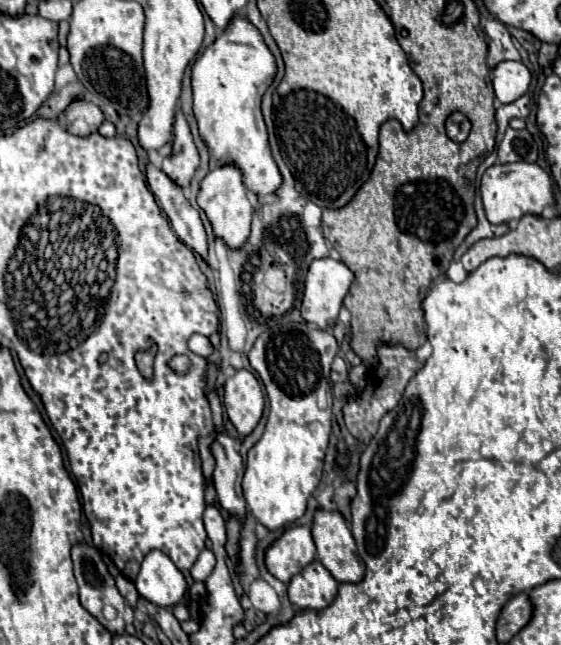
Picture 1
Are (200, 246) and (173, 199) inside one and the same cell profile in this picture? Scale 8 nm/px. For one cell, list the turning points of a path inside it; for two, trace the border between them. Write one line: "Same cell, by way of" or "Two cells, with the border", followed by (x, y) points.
Same cell, by way of (198, 239)

